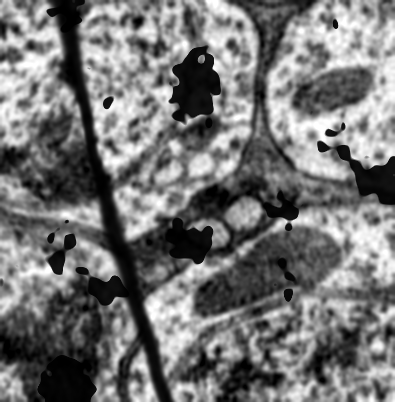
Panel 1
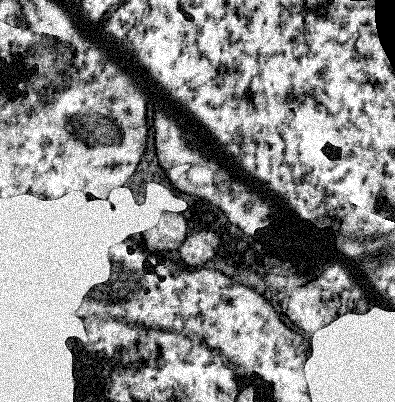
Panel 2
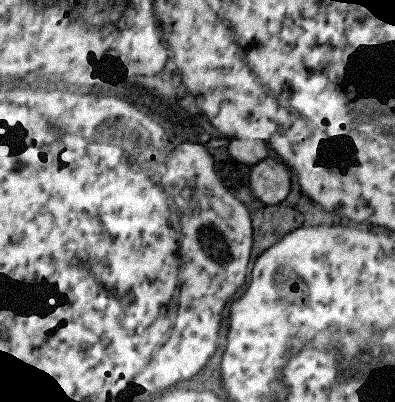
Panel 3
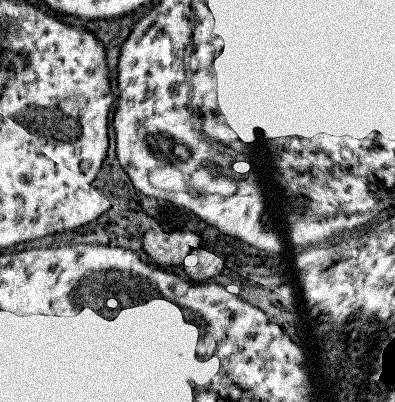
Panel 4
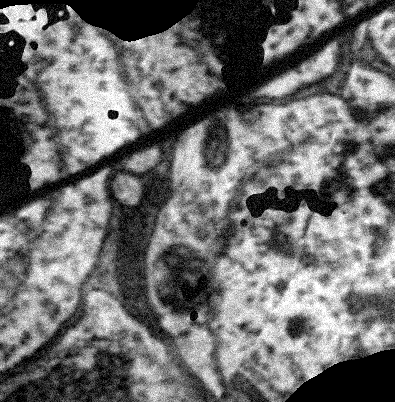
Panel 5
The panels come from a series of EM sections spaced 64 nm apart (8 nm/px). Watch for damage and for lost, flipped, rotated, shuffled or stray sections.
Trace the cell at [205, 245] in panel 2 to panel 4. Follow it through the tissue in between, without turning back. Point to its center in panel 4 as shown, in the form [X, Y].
[205, 263]

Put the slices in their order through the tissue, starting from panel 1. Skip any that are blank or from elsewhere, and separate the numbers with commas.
1, 4, 2, 3, 5

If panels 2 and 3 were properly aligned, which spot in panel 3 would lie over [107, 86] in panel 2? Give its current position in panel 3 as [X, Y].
[273, 330]

